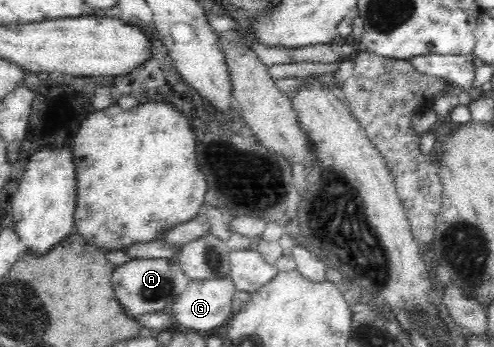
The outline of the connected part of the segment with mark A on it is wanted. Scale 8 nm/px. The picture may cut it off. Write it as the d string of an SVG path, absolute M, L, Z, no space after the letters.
M167 258L132 259L112 272L112 286L120 304L132 315L140 318L150 312L158 312L173 302L184 292L191 280L175 260Z

